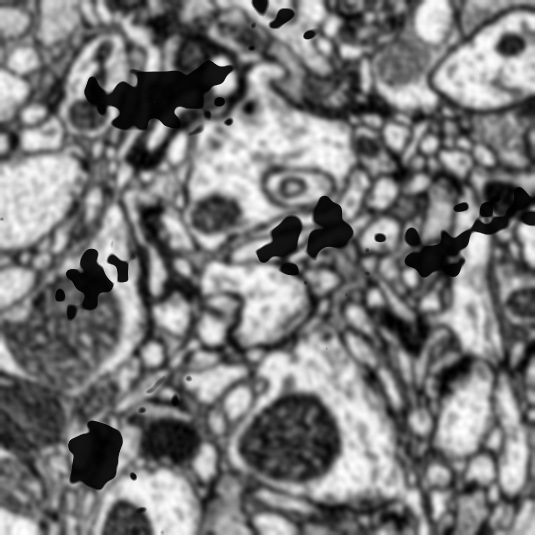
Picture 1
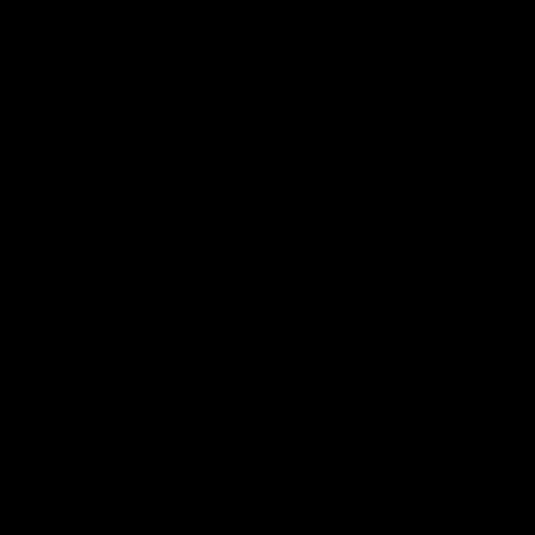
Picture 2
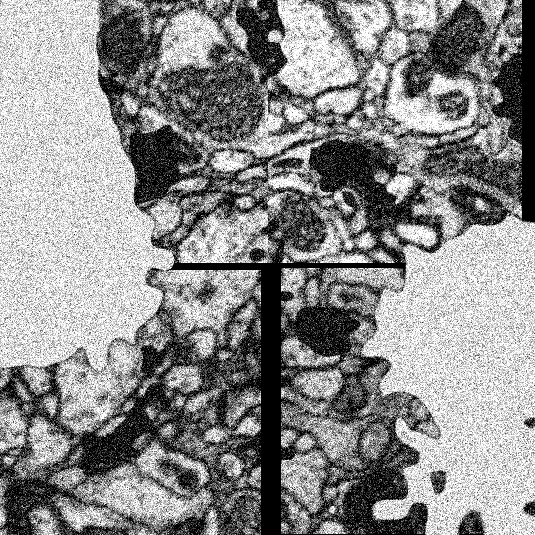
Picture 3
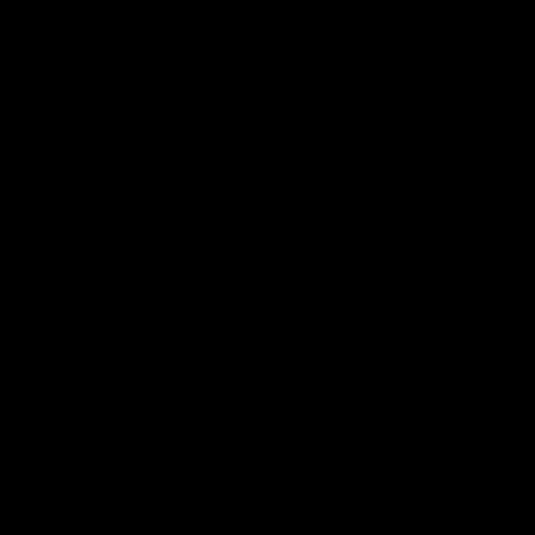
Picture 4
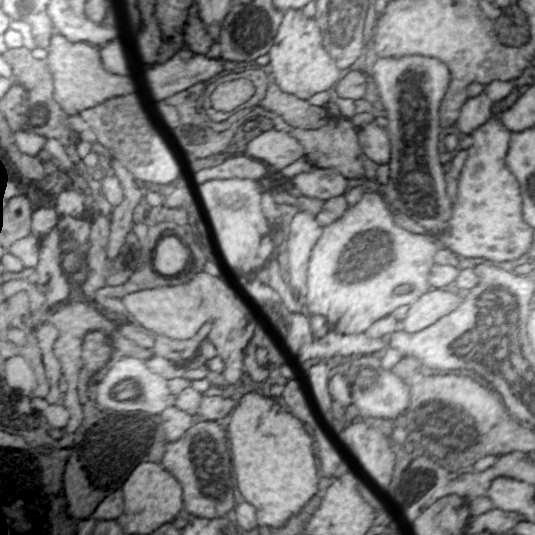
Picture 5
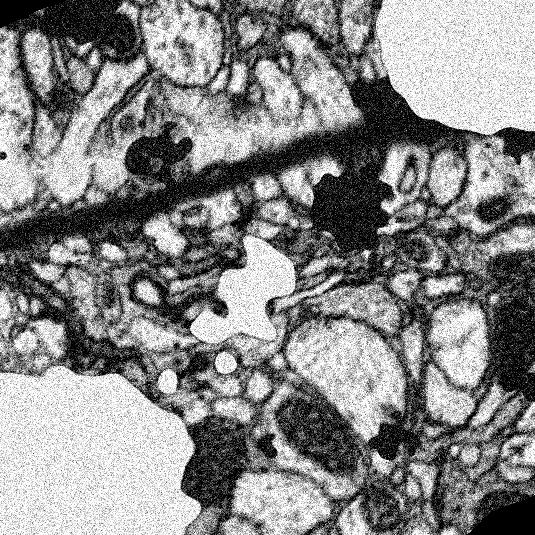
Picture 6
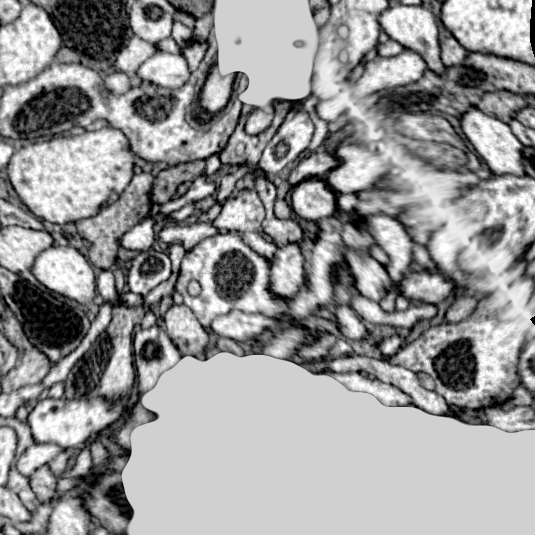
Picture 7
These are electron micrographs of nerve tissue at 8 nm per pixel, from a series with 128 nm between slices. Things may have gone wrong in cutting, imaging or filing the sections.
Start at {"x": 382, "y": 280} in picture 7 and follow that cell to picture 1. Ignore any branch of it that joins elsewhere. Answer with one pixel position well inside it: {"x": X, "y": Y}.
{"x": 360, "y": 348}

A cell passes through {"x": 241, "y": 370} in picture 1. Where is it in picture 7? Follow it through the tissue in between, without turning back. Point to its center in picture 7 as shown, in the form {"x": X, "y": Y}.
{"x": 180, "y": 322}

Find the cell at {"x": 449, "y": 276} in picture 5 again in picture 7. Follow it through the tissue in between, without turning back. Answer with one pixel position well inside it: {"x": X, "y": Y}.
{"x": 241, "y": 327}

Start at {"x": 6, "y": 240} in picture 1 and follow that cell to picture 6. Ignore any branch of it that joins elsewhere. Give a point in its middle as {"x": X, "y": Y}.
{"x": 360, "y": 373}

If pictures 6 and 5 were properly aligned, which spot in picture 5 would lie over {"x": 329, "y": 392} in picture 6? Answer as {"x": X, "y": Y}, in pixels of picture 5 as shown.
{"x": 244, "y": 444}

